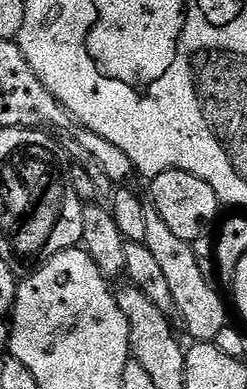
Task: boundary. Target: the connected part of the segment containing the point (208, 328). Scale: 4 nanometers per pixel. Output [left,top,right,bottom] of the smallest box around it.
[145,206,230,342]

